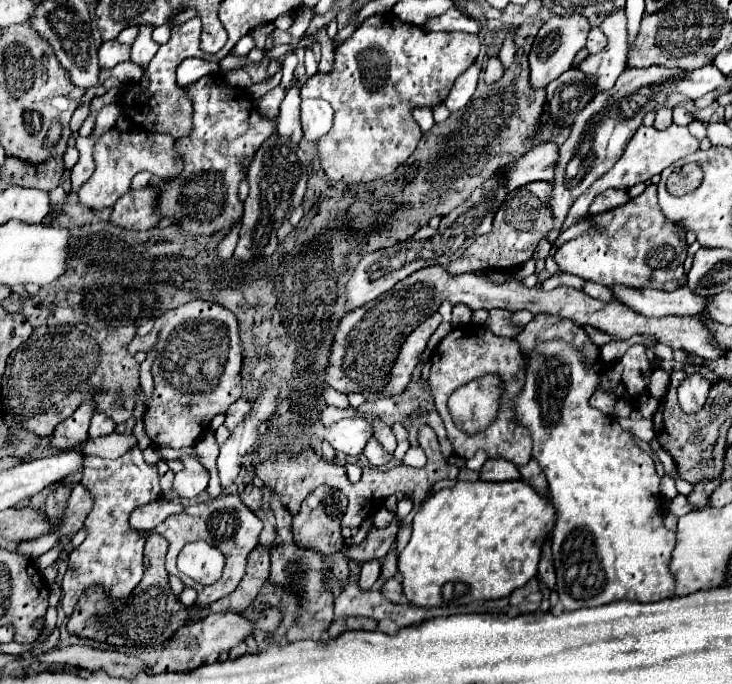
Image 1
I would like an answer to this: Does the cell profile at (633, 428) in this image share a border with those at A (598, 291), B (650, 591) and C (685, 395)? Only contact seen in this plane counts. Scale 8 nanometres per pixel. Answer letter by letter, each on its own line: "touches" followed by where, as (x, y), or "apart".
A: apart
B: touches (622, 428)
C: apart

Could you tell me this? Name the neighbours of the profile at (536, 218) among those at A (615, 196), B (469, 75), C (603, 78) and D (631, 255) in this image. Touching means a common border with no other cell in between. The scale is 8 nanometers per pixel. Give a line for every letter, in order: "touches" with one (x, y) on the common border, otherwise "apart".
A: apart
B: apart
C: apart
D: apart

